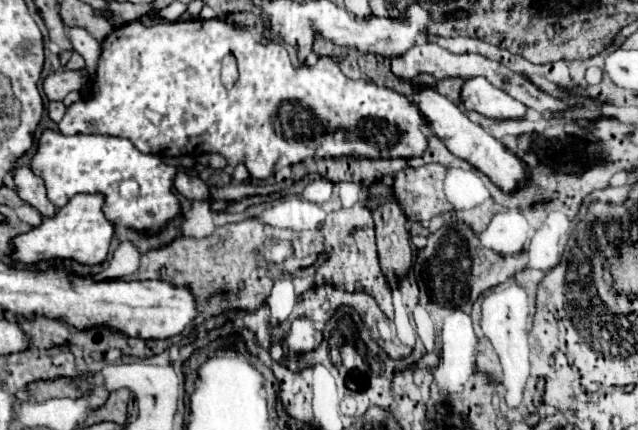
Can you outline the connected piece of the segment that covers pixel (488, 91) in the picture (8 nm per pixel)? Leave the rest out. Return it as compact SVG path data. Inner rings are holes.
M480 76L464 82L462 102L466 104L466 108L496 120L524 120L528 112L522 102L514 100L500 88L494 88L486 78Z

